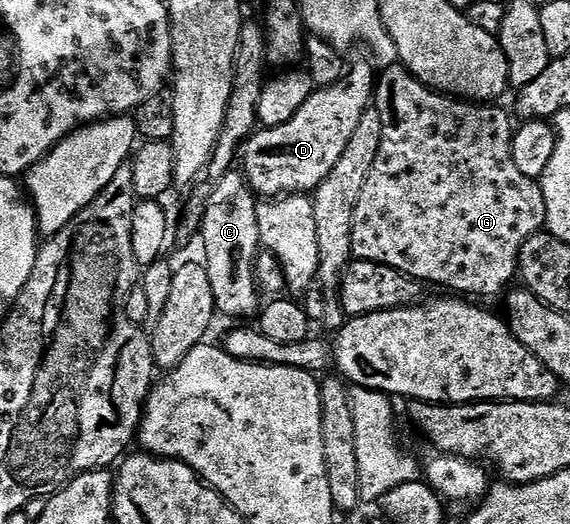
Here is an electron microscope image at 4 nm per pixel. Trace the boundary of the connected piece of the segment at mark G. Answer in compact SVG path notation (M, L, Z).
M400 64L386 66L380 71L375 82L375 108L383 120L383 140L379 144L379 156L375 156L375 164L367 176L367 184L363 184L363 192L355 204L355 216L351 228L354 259L387 264L387 268L395 268L408 278L416 278L422 284L434 282L437 286L446 286L449 289L446 291L456 292L461 296L476 296L478 299L489 298L492 294L504 295L514 285L519 274L517 253L532 234L542 233L546 229L544 194L541 191L540 181L523 176L523 172L519 172L518 166L515 165L515 160L511 156L515 122L511 114L509 119L508 112L497 105L501 104L478 104L430 90Z

